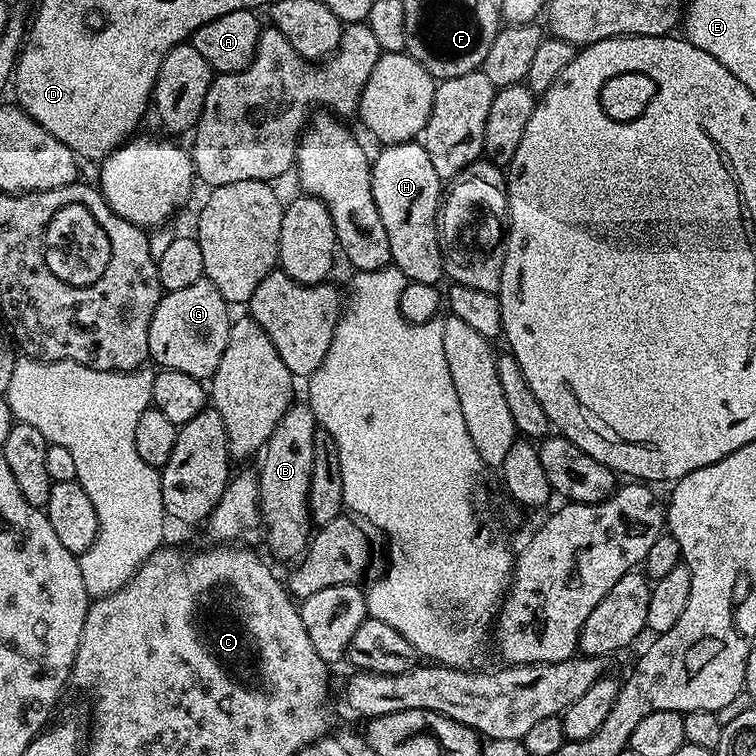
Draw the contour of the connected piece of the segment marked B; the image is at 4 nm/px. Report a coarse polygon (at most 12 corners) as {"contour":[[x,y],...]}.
{"contour":[[293,402],[259,453],[268,548],[299,557],[308,514],[311,406]]}

